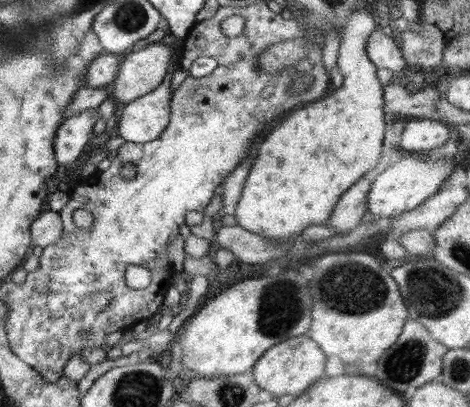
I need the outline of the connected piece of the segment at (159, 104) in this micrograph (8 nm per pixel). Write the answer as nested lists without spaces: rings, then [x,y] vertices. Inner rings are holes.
[[[169,72],[164,82],[154,91],[141,95],[119,109],[118,135],[126,142],[146,143],[158,139],[169,124],[173,75]]]

